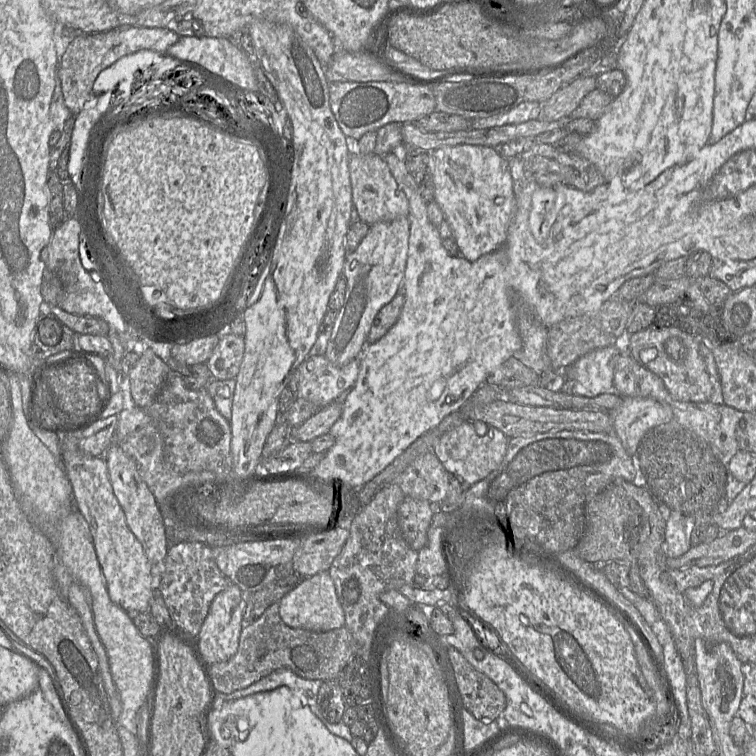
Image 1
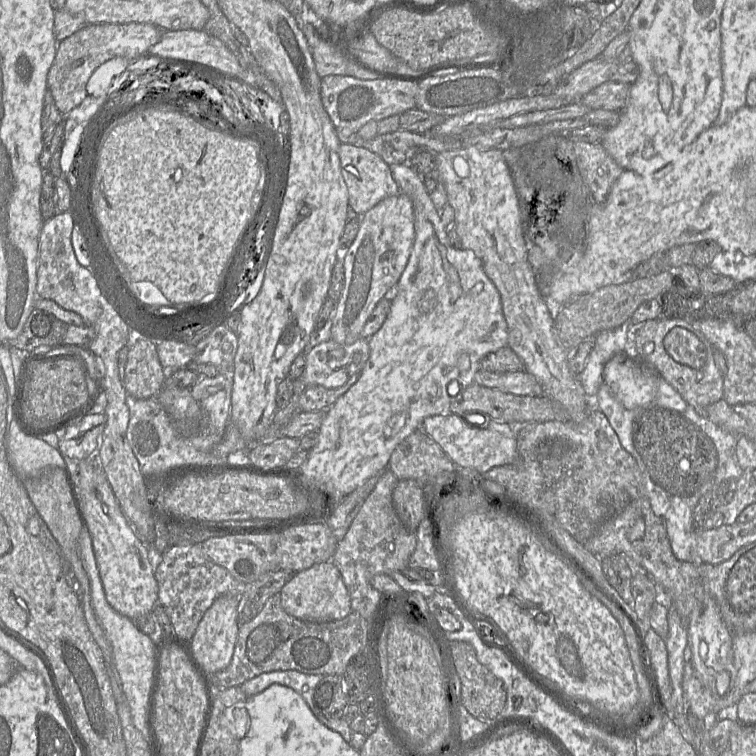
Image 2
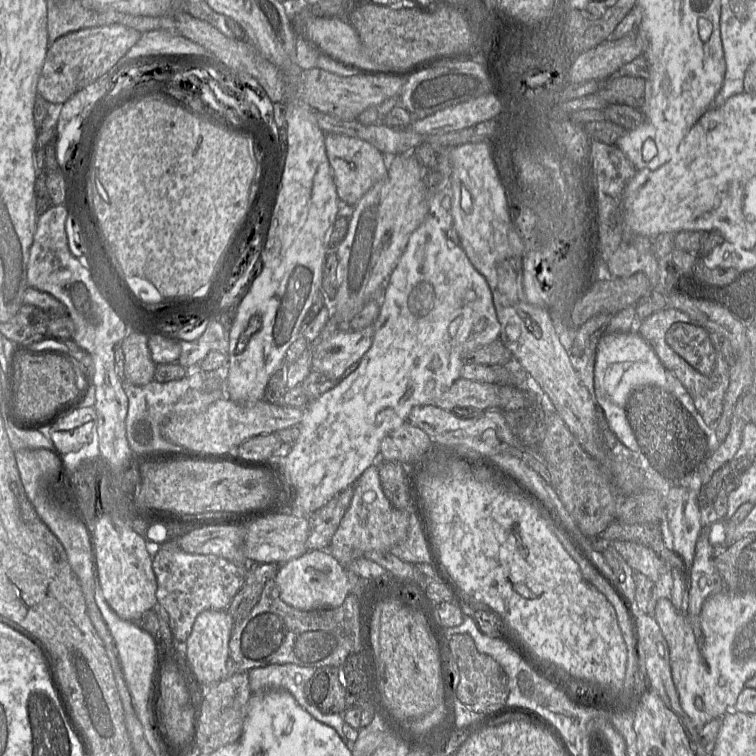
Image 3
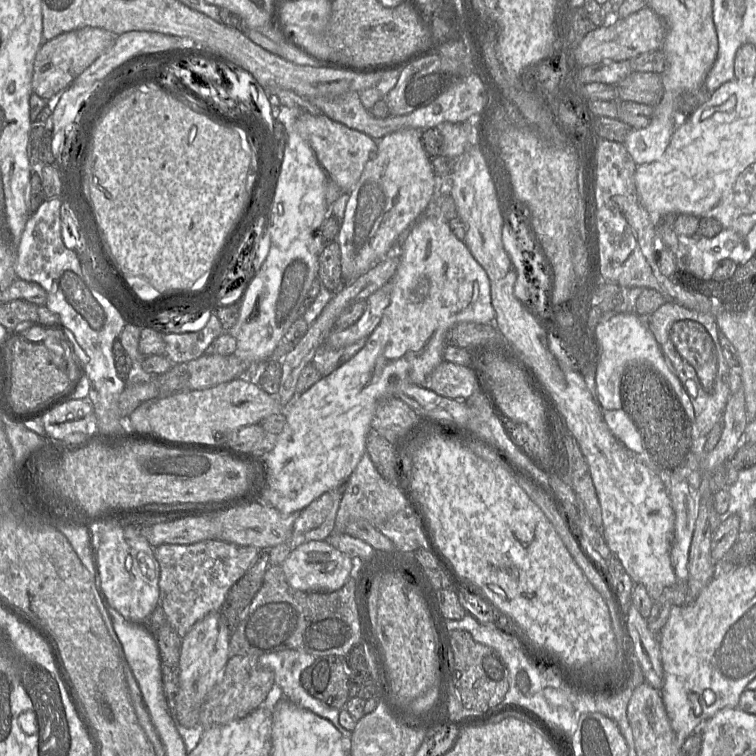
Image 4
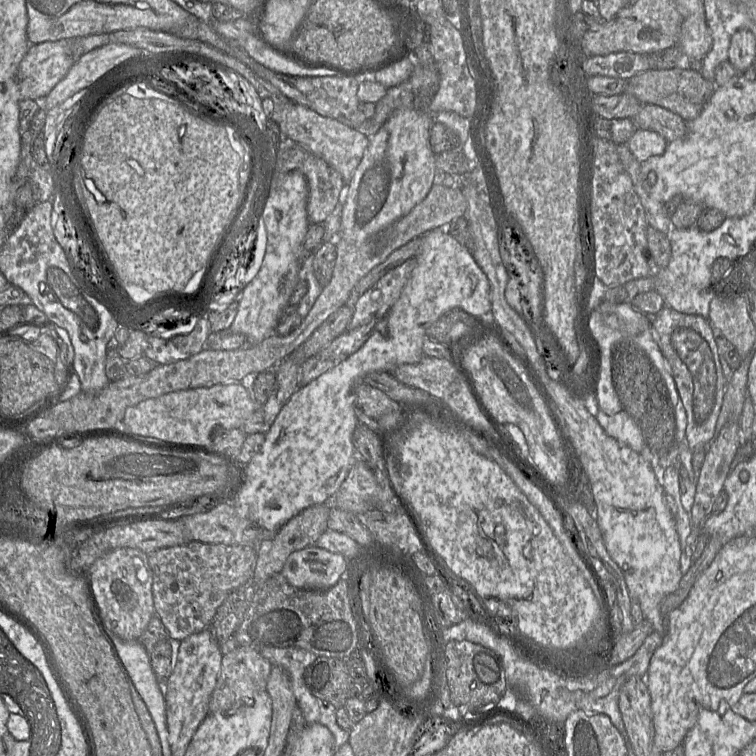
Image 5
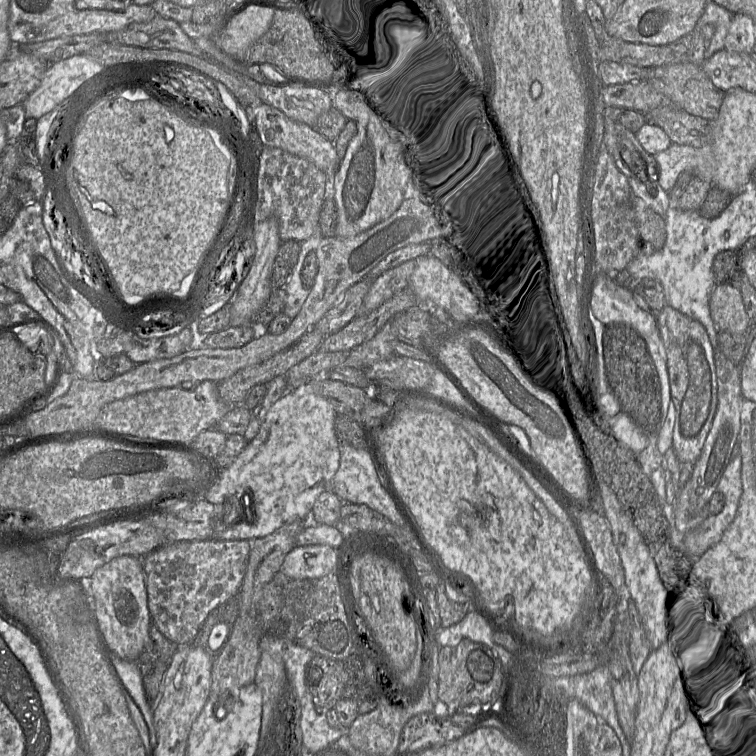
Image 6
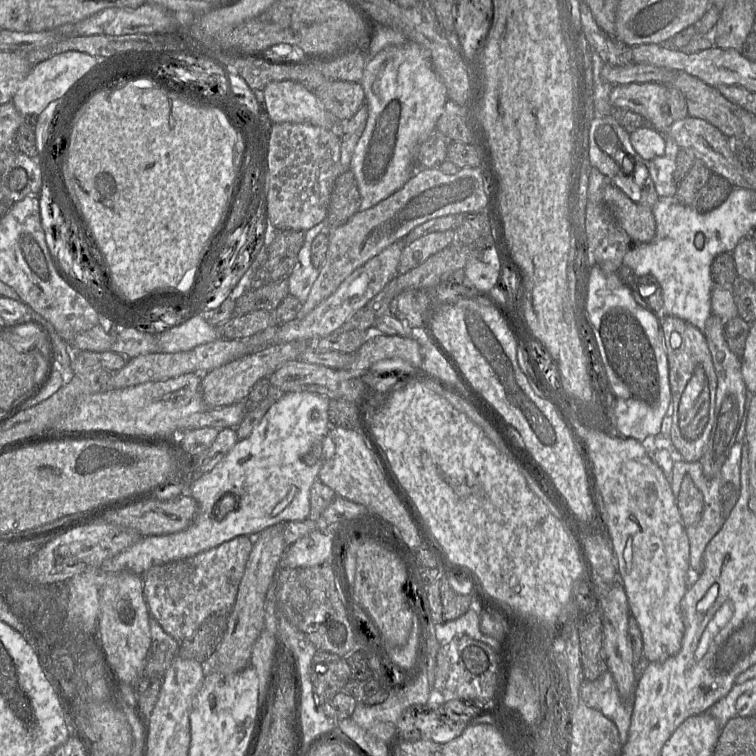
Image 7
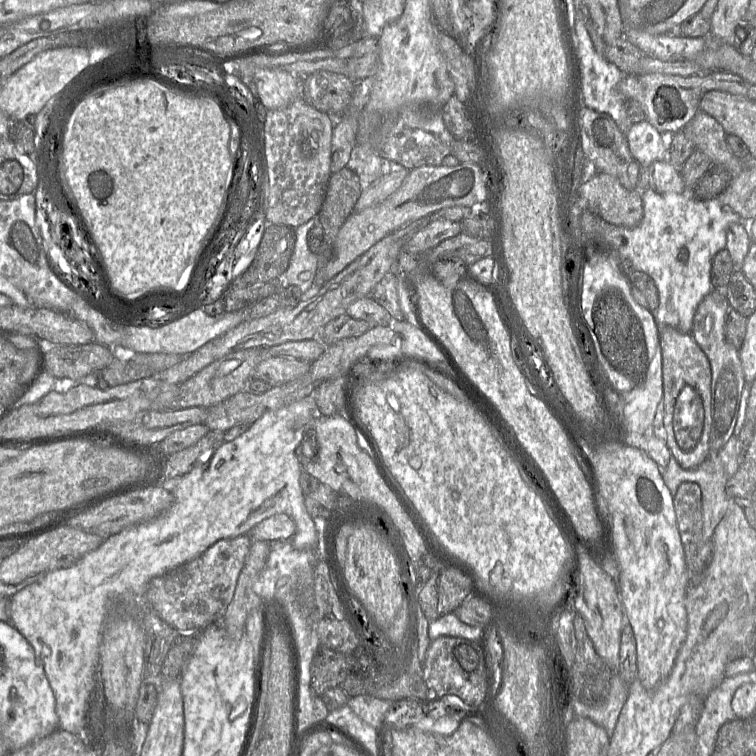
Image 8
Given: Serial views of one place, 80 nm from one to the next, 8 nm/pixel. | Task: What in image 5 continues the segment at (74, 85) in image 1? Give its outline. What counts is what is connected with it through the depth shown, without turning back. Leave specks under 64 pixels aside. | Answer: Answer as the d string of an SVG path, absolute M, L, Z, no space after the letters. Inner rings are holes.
M58 40L30 45L17 71L17 84L21 99L43 100L67 75L75 63L72 51L70 50L70 41Z

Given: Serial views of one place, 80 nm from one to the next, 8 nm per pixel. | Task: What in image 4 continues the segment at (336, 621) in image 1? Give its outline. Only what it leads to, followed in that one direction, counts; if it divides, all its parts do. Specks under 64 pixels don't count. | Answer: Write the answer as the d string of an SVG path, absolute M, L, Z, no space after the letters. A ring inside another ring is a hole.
M325 541L309 542L295 549L282 563L287 584L295 591L304 593L332 593L341 589L352 569L352 559Z

